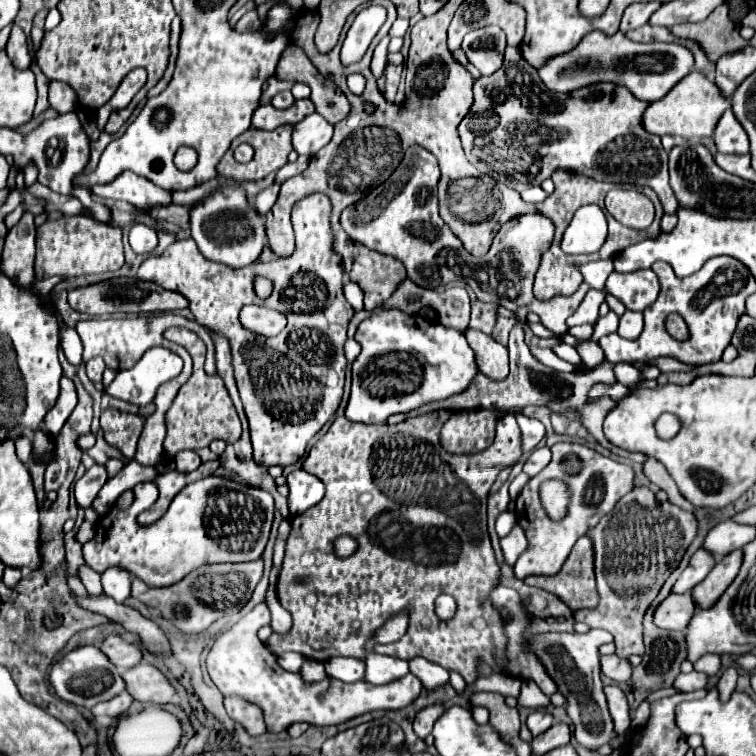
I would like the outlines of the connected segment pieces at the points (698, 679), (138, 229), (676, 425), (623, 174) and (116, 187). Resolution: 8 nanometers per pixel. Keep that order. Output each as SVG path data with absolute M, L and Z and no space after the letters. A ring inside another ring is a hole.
M692 671L692 673L680 673L674 681L674 687L680 691L696 691L696 689L706 689L708 675Z
M137 222L130 229L130 245L136 253L152 253L158 245L158 235L154 229Z
M660 415L660 419L656 421L656 433L660 439L672 439L674 435L678 435L680 431L680 419L676 419L674 415Z
M520 55L506 57L506 63L494 75L476 79L474 105L460 125L460 137L468 161L482 175L490 175L492 179L502 181L516 191L522 191L530 185L540 185L554 173L556 167L574 169L596 181L616 183L606 195L608 213L626 227L648 229L654 221L654 205L635 185L652 187L658 193L666 213L676 213L678 209L676 195L668 185L668 153L664 151L660 137L648 133L642 125L642 115L648 105L648 101L634 99L626 87L616 87L616 83L596 83L572 93L548 91L538 77L538 71L524 63Z
M122 171L112 183L92 187L92 193L102 197L102 199L120 199L136 207L152 207L152 205L170 205L170 193L156 187L148 179L132 173L132 171Z

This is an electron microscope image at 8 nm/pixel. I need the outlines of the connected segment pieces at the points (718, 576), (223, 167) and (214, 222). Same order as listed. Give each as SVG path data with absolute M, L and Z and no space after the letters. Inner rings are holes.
M742 549L724 555L716 563L716 567L708 573L708 577L692 589L692 597L696 599L696 603L700 607L712 607L712 603L720 599L720 595L728 589L732 579L738 575L740 563L742 563Z
M282 125L274 131L260 131L248 129L240 137L232 141L232 147L226 151L218 165L218 175L234 181L255 181L264 178L264 175L278 171L282 165L288 163L288 155L293 151L292 125ZM240 143L248 143L254 147L256 155L250 163L240 165L234 161L234 147Z
M224 187L208 193L202 201L198 201L190 209L190 227L192 227L192 239L196 241L200 253L206 259L233 269L256 263L262 249L268 245L264 221L260 219L258 211L250 207L246 191L242 187Z

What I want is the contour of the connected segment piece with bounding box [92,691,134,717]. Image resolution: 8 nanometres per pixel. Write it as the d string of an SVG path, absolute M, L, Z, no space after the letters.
M124 691L124 693L120 693L120 695L116 695L114 699L96 705L96 707L92 709L92 713L94 713L94 717L102 717L102 715L108 715L108 717L120 717L120 715L124 715L124 713L130 709L132 703L134 703L132 695L128 695L128 693Z

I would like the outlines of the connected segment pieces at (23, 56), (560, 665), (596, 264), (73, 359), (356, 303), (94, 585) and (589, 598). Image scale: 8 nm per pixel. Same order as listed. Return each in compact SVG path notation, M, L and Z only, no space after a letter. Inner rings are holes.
M14 25L14 29L12 29L12 35L10 35L8 45L6 45L6 51L8 51L10 61L18 69L28 69L30 67L32 57L30 57L30 51L28 51L28 43L26 43L26 37L24 37L24 33L22 33L22 29L18 25Z
M592 629L588 633L546 633L534 635L530 639L532 651L540 657L550 677L556 681L560 693L568 699L568 717L574 723L576 741L588 751L598 751L602 745L608 745L614 735L614 723L606 707L606 697L602 693L600 681L600 653L598 647L612 643L612 635L602 629Z
M598 260L582 264L580 267L583 280L590 285L591 288L602 290L604 281L608 279L608 275L614 270L613 260Z
M60 323L60 337L62 337L62 349L64 349L64 355L66 359L72 363L72 365L82 365L82 341L78 337L78 333L70 327L66 327L64 323Z
M346 279L346 283L344 283L344 297L346 297L346 301L352 305L352 309L354 311L362 311L364 309L364 305L362 305L362 289L354 283L354 281L350 281L350 279Z
M82 565L82 569L80 569L80 579L82 579L82 583L86 585L86 589L88 589L88 593L90 595L104 595L104 591L102 591L102 585L100 585L100 573L94 573L92 569L88 569L86 565Z
M588 535L580 537L570 557L566 559L564 567L556 575L550 575L550 577L532 575L532 577L526 577L524 583L554 593L570 609L596 607L598 591L596 591L596 579L594 579L592 539Z

